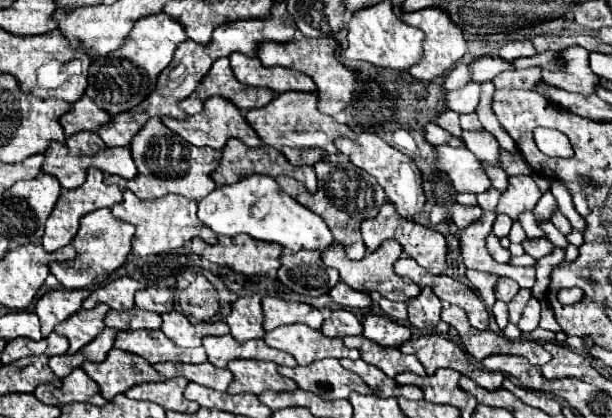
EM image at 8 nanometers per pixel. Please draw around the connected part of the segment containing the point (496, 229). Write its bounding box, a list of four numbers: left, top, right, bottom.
[493,213,513,237]

